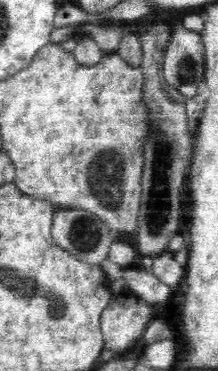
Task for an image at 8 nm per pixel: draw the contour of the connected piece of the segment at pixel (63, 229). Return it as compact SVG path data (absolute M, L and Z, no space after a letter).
M88 210L56 211L51 234L55 244L93 268L108 258L115 240L105 222Z

